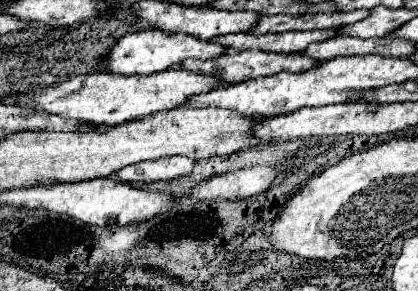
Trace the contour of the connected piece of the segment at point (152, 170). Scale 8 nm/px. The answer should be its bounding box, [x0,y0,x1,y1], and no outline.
[116,157,194,183]

